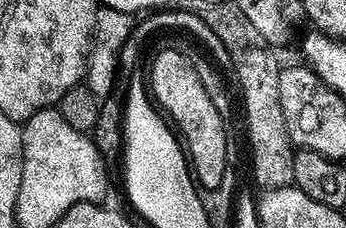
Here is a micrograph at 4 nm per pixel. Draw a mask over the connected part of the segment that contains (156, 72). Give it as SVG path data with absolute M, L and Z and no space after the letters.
M173 48L159 51L153 64L147 68L148 90L156 106L171 120L183 144L193 179L206 190L218 187L226 182L225 170L229 167L229 135L225 132L222 108L207 95L188 54Z

